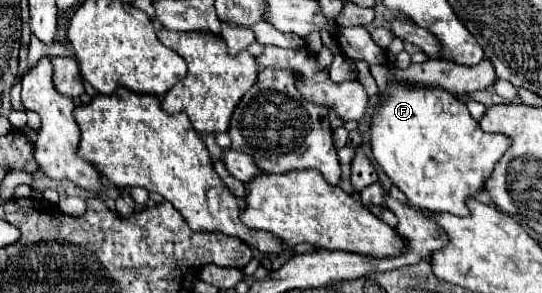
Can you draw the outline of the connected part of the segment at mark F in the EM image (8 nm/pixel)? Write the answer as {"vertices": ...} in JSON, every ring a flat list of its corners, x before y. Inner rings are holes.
{"vertices":[[389,82,387,90,387,94,379,96,369,126,371,150,377,164,415,208,467,216,465,200,483,188,485,178,511,140,505,134,485,134,467,106,451,96,451,92,405,88,405,84,395,82]]}

